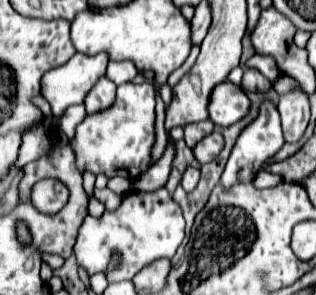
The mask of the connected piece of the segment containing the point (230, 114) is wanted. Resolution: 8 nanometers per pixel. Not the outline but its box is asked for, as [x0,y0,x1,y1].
[209,82,249,126]

